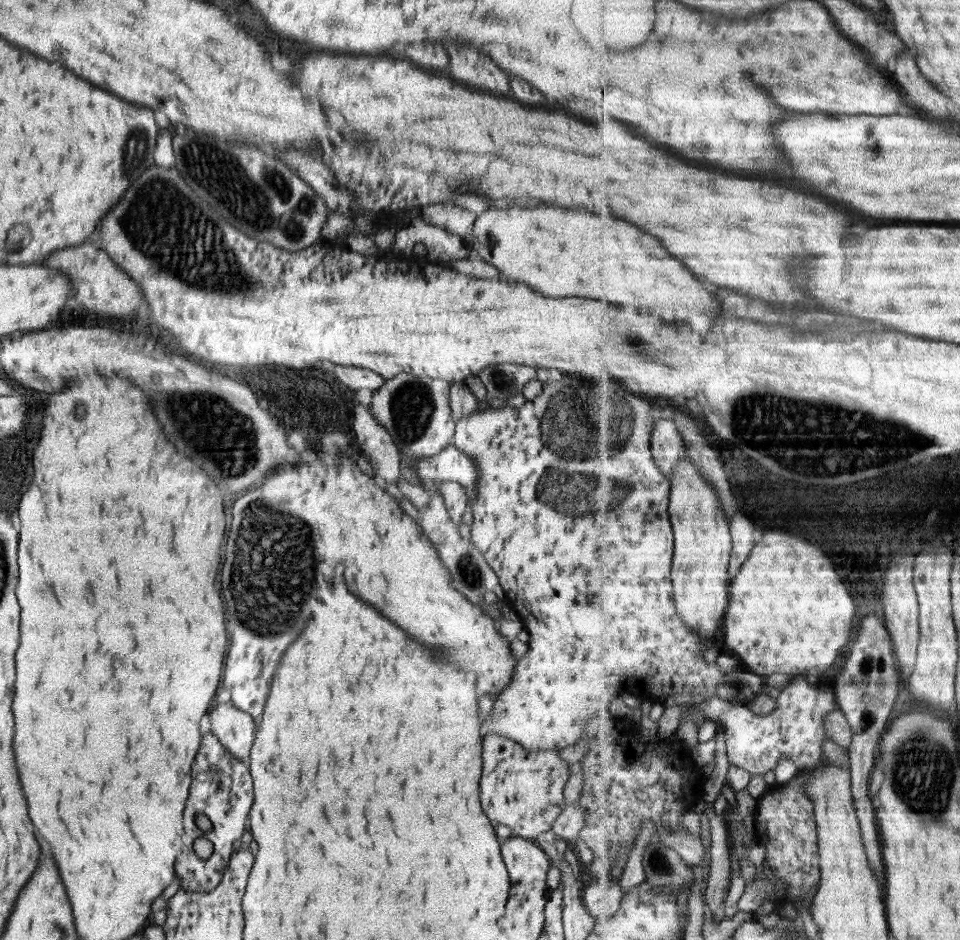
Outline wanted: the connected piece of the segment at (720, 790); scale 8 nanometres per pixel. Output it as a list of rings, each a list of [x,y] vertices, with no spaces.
[[[719,725],[715,737],[718,738],[715,749],[715,768],[710,773],[708,784],[708,799],[706,804],[714,806],[724,794],[724,787],[730,780],[730,766],[733,765],[729,755],[729,744],[724,726]]]

